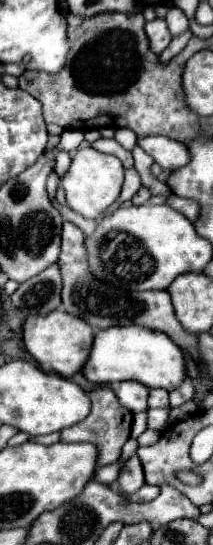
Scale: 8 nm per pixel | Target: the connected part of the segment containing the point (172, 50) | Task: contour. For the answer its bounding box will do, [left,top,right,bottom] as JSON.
[158,31,192,65]

